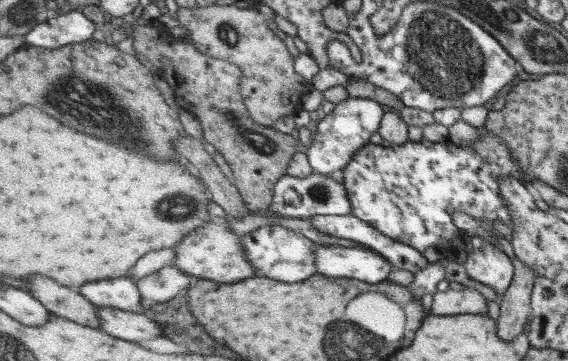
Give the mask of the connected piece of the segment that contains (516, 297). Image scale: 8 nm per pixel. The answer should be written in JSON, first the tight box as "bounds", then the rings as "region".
{"bounds":[498,257,536,342],"region":[[[514,257],[515,276],[504,297],[499,299],[498,336],[512,342],[520,335],[532,313],[531,299],[536,284],[536,267],[532,268],[520,257]]]}

